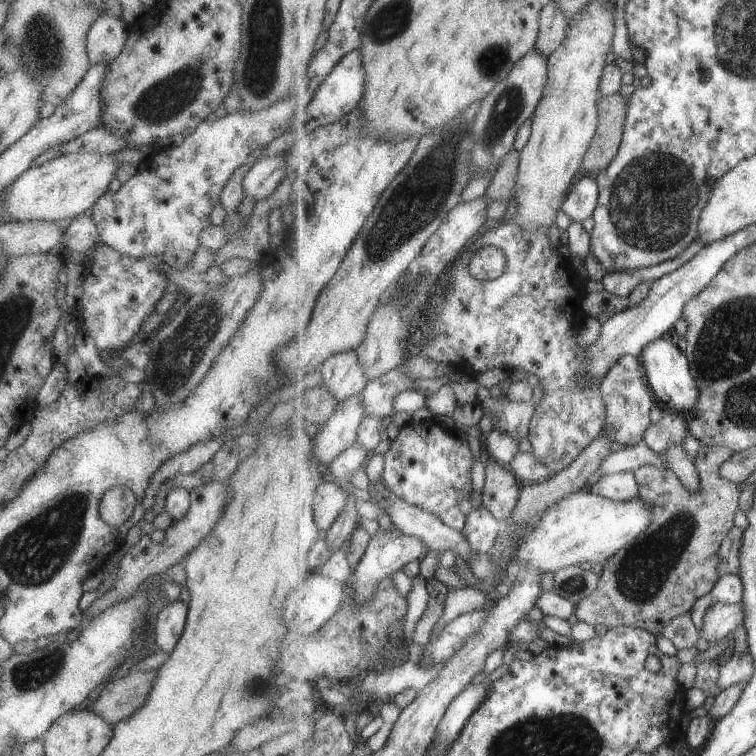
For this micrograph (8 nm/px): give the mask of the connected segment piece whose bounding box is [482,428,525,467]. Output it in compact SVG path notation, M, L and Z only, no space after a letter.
M496 428L482 438L482 444L490 460L501 462L508 466L515 455L523 449L525 443L515 440L513 434L507 433L503 428Z

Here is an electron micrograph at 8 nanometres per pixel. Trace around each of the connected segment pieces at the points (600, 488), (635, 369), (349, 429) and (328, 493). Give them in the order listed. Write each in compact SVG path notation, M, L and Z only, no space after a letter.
M623 471L603 475L590 488L590 491L617 502L627 502L639 496L639 482L637 482L635 471Z
M631 354L619 358L613 368L602 378L601 392L607 404L607 418L605 419L607 434L626 447L634 447L644 440L645 432L651 424L651 408L655 403L655 396L648 384L642 361Z
M361 393L339 403L335 414L323 424L313 440L313 454L321 464L331 464L342 452L357 442L359 426L367 416Z
M323 482L315 492L315 522L321 533L328 531L337 518L343 514L349 496L339 488L339 484Z

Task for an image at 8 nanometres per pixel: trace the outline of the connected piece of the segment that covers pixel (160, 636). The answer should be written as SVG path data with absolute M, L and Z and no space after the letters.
M177 598L165 604L155 615L152 636L158 651L169 654L173 650L183 632L187 609L188 604Z

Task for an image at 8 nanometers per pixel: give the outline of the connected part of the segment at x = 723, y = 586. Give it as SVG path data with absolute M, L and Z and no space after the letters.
M725 574L715 582L713 590L702 596L691 608L691 620L699 631L703 625L705 610L715 602L737 603L743 598L743 582L737 574Z

